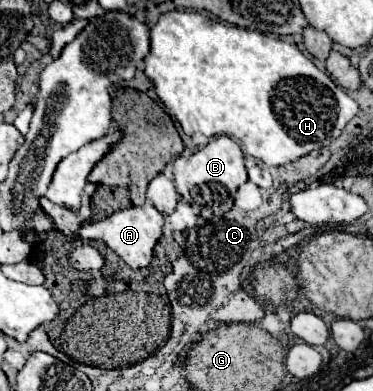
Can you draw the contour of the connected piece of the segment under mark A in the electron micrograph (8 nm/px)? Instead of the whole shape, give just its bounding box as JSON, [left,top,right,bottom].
[89,205,163,269]

